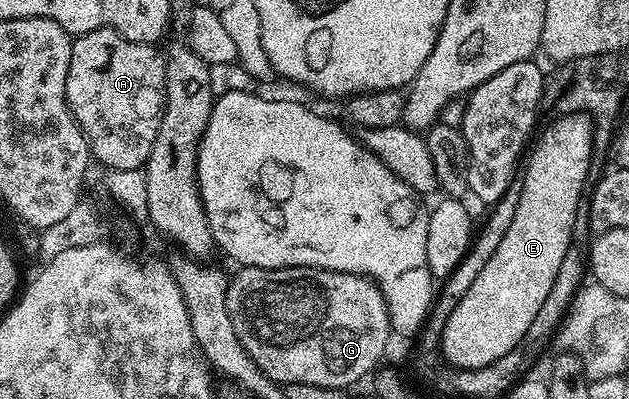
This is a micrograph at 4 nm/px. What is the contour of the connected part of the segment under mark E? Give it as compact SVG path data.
M565 113L560 117L562 119L555 120L541 136L536 136L537 144L535 139L523 167L525 179L520 180L521 192L519 205L515 205L515 217L511 217L511 225L507 225L507 233L503 233L503 241L499 241L499 249L495 249L487 265L479 269L479 277L469 283L467 293L459 305L451 309L447 325L443 325L439 355L444 362L445 359L449 362L446 364L450 368L479 372L516 351L526 342L531 321L535 321L536 315L543 310L543 301L553 294L553 286L562 278L561 266L569 255L569 246L575 243L573 226L577 220L577 209L582 206L583 192L589 183L593 123L584 113Z

